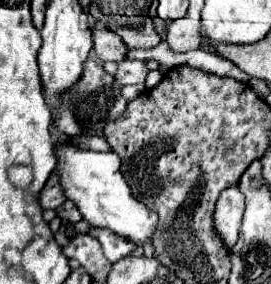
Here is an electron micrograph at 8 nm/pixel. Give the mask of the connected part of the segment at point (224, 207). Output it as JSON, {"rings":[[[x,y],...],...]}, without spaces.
{"rings":[[[233,184],[219,196],[215,208],[215,228],[227,246],[233,246],[237,242],[243,212],[245,196],[241,196],[239,184]]]}

